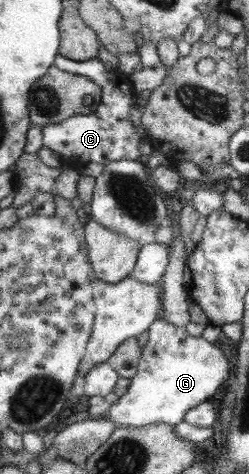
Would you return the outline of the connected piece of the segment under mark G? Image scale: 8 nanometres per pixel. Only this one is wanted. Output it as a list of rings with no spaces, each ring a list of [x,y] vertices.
[[[158,318],[149,325],[148,340],[143,347],[136,373],[129,381],[129,388],[102,413],[102,417],[107,417],[115,428],[137,428],[165,423],[177,425],[186,411],[203,403],[207,397],[215,393],[215,389],[223,383],[227,373],[229,365],[217,347],[209,345],[201,337],[190,337],[180,326],[174,326],[171,322]]]

